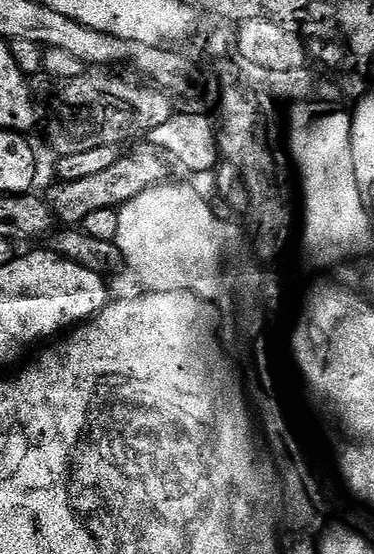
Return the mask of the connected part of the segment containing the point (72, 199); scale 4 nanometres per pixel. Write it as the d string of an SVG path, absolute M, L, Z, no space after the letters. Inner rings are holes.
M157 150L130 151L120 157L114 165L108 166L92 176L82 177L79 180L68 180L56 183L45 192L44 198L50 205L51 211L63 224L78 225L82 219L95 209L113 207L118 209L149 187L157 187L163 182L166 167L162 164L163 156ZM162 158L162 159L161 159Z

